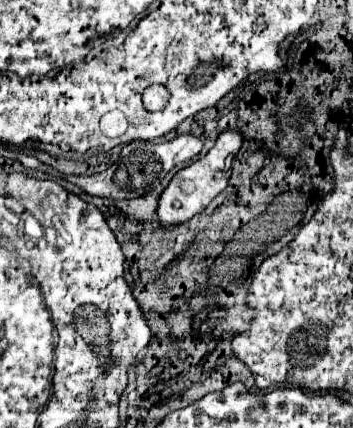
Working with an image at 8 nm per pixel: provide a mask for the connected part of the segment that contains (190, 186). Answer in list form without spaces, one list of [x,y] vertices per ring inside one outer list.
[[[225,131],[217,137],[215,141],[215,147],[205,155],[205,157],[199,157],[195,163],[191,163],[189,167],[177,171],[171,179],[171,183],[165,187],[165,191],[161,193],[159,197],[159,203],[157,203],[157,221],[159,225],[163,227],[173,227],[173,225],[181,225],[185,221],[189,221],[191,217],[195,217],[197,213],[201,213],[225,187],[227,187],[227,177],[225,175],[221,181],[215,181],[215,171],[219,169],[227,169],[227,159],[231,159],[237,151],[239,151],[239,131]]]

